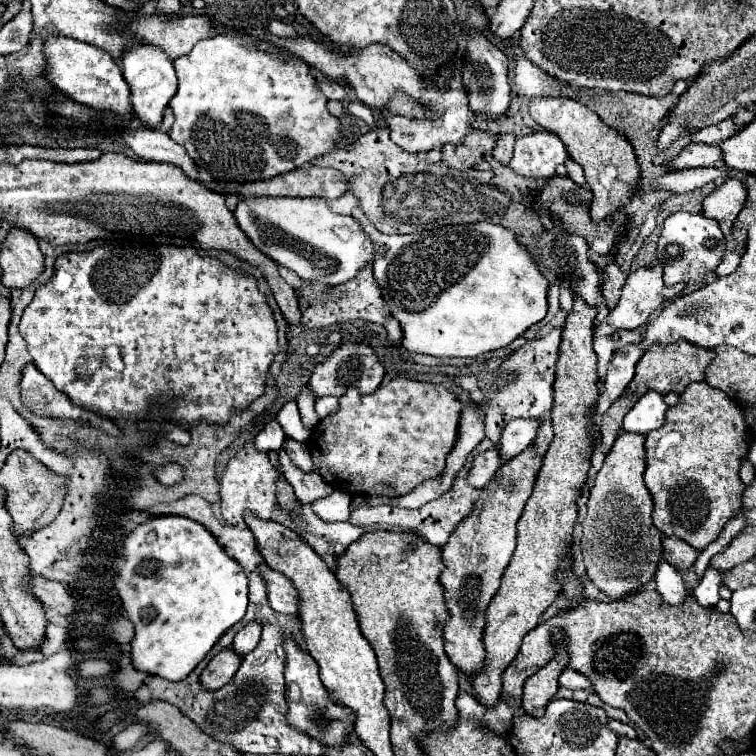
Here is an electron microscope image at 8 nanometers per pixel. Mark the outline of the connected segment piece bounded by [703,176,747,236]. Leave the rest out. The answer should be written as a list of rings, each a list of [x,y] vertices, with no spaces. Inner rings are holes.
[[[733,176],[729,180],[725,180],[721,188],[711,192],[703,200],[703,214],[707,218],[717,220],[719,228],[727,236],[731,232],[733,220],[737,218],[737,214],[741,212],[741,208],[745,204],[745,198],[747,198],[747,190],[745,190],[741,178]]]

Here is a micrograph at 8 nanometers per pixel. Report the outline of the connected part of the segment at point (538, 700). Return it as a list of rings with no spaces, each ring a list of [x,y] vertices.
[[[561,628],[555,630],[555,646],[557,646],[555,658],[547,666],[539,668],[525,682],[523,708],[531,716],[543,716],[545,714],[547,702],[555,696],[555,692],[559,688],[559,676],[567,668],[567,658],[569,658],[567,656],[567,636]]]

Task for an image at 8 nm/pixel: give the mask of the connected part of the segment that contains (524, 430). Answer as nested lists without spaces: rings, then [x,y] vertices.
[[[511,420],[501,436],[499,442],[499,454],[503,460],[511,460],[517,454],[521,454],[535,438],[539,422],[535,420]]]

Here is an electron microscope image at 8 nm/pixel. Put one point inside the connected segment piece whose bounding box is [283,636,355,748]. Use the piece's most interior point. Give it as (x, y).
(313, 710)

